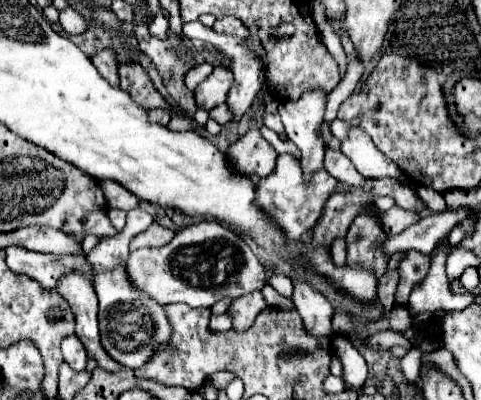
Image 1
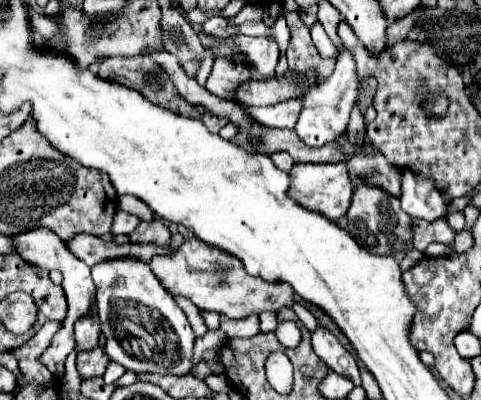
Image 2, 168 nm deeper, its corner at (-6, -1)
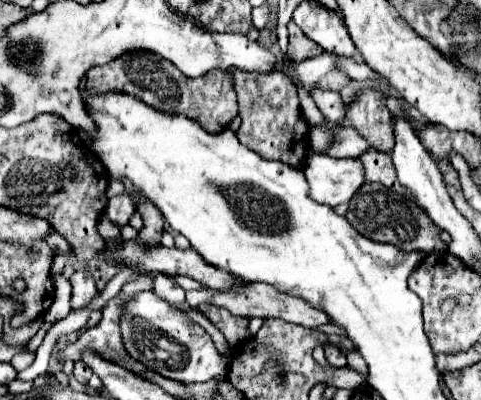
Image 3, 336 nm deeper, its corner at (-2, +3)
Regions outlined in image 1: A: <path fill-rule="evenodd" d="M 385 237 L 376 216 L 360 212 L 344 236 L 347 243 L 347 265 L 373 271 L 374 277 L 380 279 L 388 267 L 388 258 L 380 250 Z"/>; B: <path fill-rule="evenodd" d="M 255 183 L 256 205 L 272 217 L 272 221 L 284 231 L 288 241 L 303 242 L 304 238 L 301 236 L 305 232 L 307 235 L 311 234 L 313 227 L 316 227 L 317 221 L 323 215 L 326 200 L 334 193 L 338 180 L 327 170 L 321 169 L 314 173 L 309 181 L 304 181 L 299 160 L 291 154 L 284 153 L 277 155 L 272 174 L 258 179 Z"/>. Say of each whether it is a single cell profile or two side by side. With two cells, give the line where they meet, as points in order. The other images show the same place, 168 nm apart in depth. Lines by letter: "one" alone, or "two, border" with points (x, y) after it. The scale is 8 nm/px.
A: one
B: one

